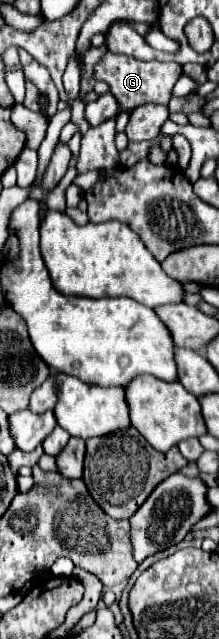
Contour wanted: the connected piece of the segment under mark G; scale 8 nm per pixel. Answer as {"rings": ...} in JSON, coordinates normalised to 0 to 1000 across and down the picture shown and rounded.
{"rings":[[[484,83],[429,105],[429,124],[475,127],[502,133],[502,146],[539,158],[548,177],[594,177],[603,171],[667,164],[667,161],[731,161],[767,164],[785,152],[785,136],[813,127],[831,114],[831,102],[813,99],[731,99],[731,95],[621,95],[575,86],[530,86],[530,83]]]}

